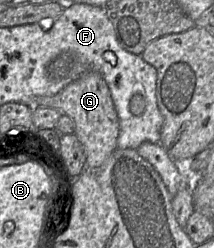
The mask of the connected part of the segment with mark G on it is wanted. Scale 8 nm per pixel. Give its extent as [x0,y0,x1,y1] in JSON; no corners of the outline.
[26,72,119,168]

